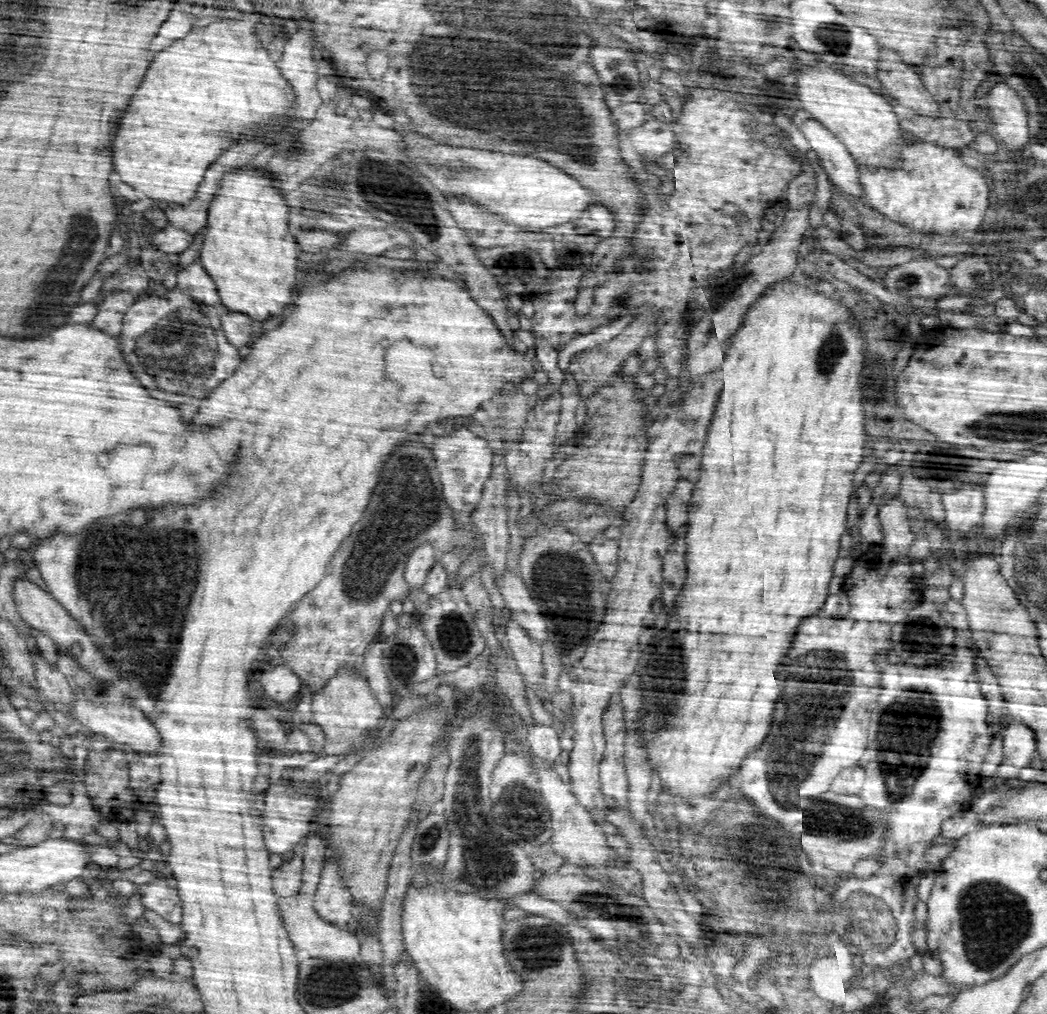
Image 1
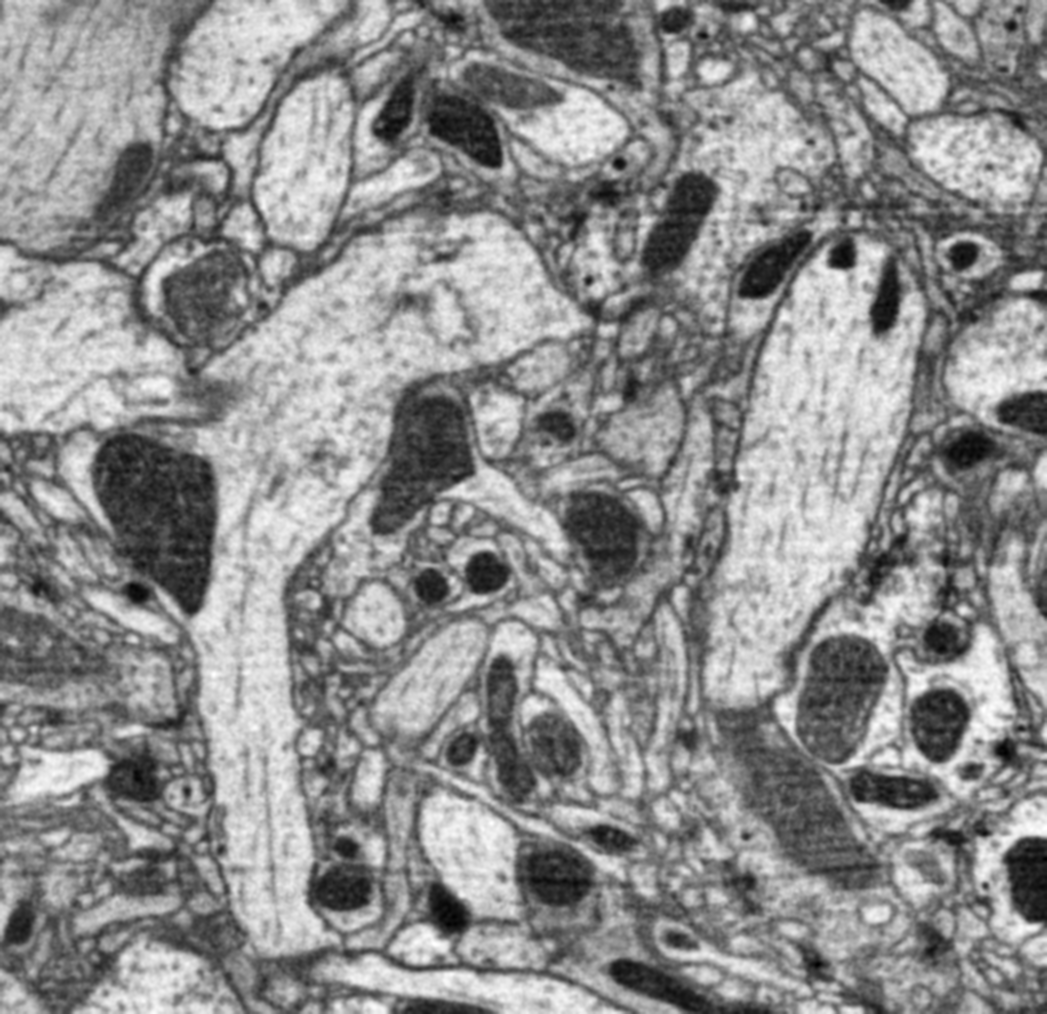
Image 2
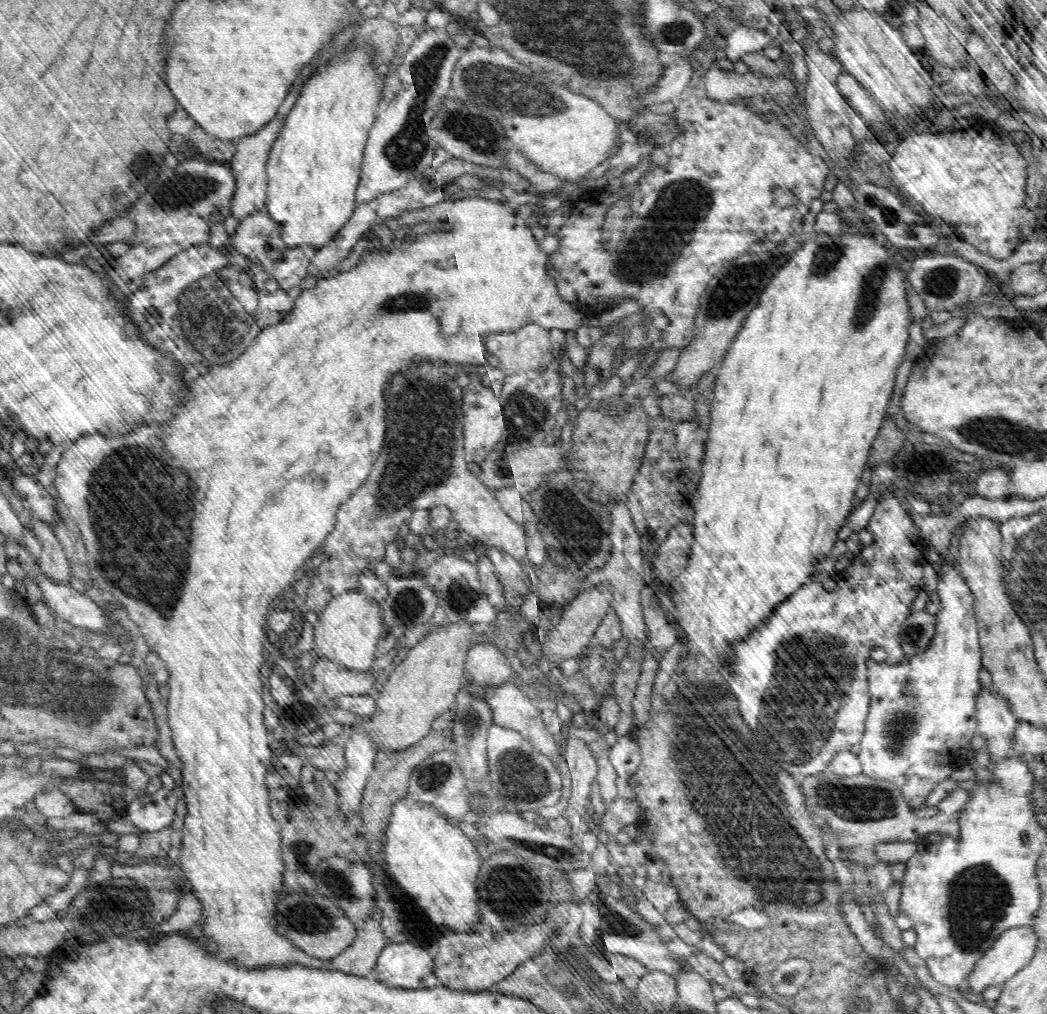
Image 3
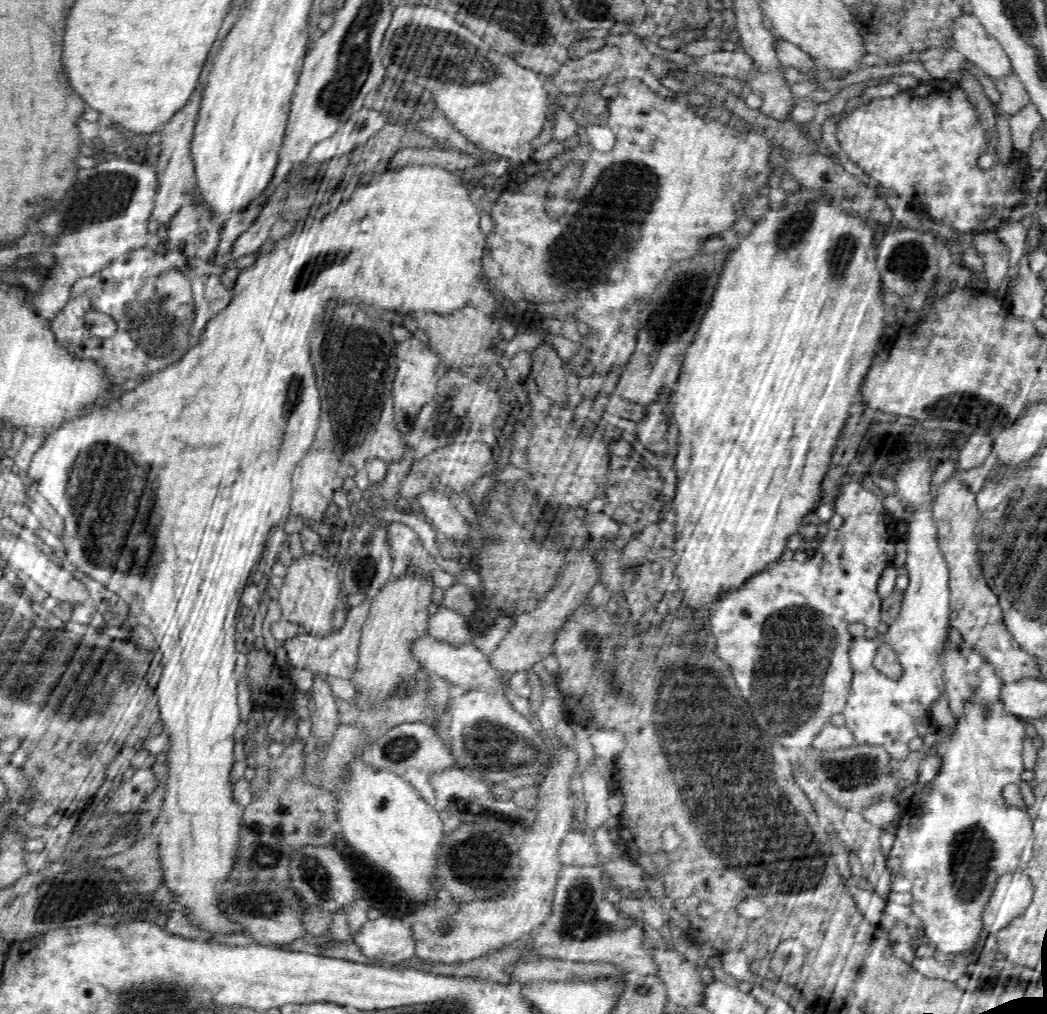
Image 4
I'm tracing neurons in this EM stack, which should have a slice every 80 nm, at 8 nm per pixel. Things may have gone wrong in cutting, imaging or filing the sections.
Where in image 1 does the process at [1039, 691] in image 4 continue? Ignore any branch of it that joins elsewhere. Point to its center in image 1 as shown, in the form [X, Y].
[1020, 747]

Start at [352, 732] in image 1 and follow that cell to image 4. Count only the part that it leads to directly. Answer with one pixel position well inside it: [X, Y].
[310, 593]

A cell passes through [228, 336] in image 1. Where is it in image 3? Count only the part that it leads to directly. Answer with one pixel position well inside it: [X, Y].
[291, 272]

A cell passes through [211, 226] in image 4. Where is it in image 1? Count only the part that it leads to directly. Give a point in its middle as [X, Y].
[194, 280]

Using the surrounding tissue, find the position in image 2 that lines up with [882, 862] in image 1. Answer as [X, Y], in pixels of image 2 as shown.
[927, 822]

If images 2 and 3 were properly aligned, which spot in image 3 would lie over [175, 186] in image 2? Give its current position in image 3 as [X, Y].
[183, 191]

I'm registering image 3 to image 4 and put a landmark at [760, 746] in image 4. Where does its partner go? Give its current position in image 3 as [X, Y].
[771, 772]

